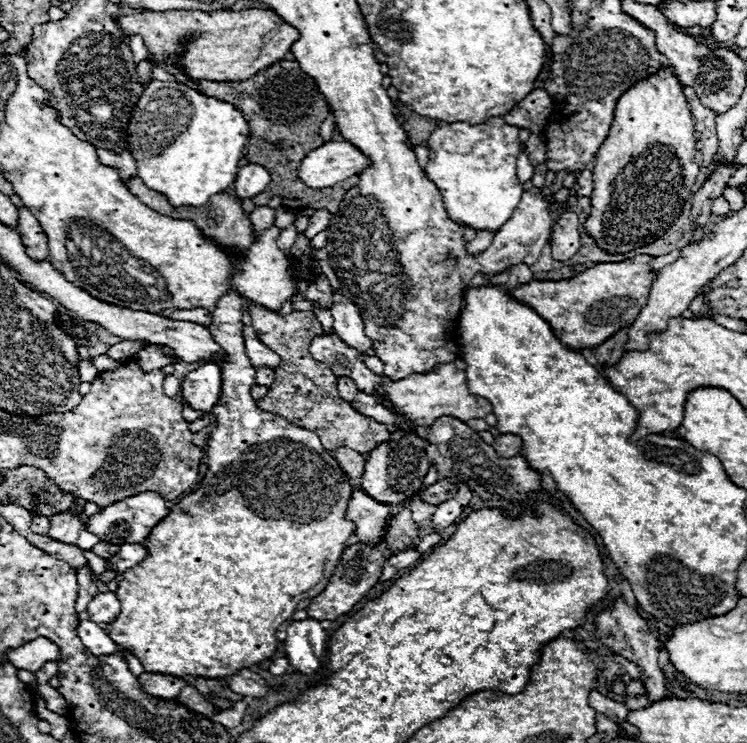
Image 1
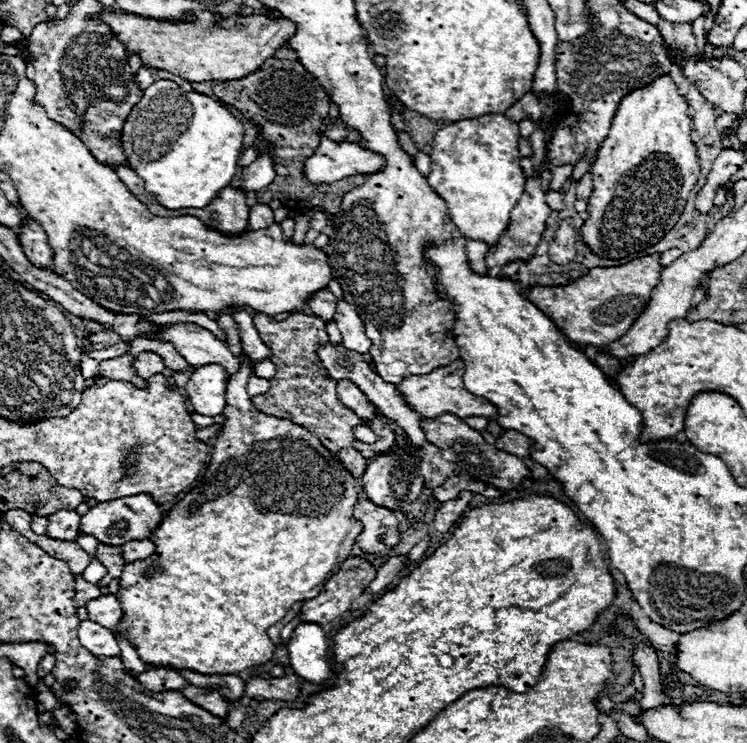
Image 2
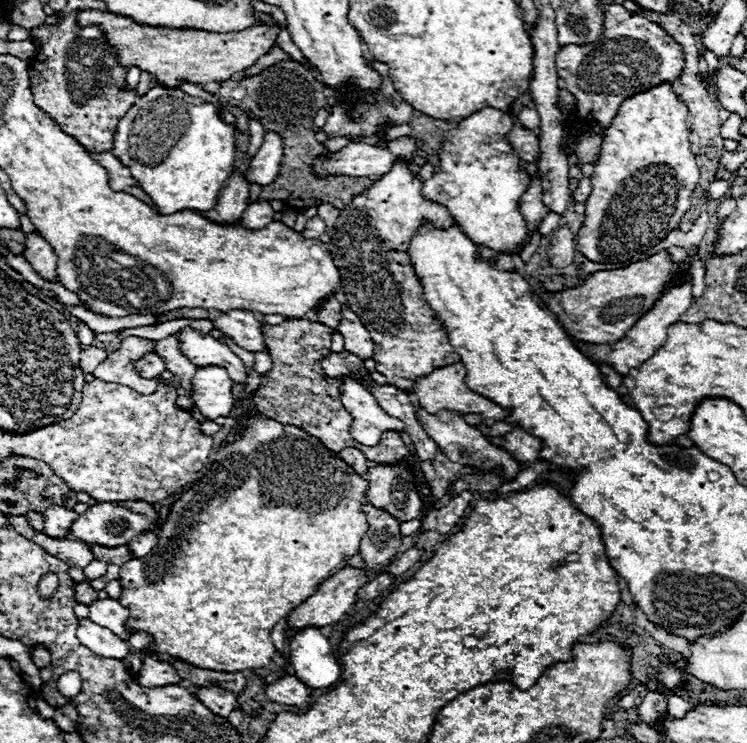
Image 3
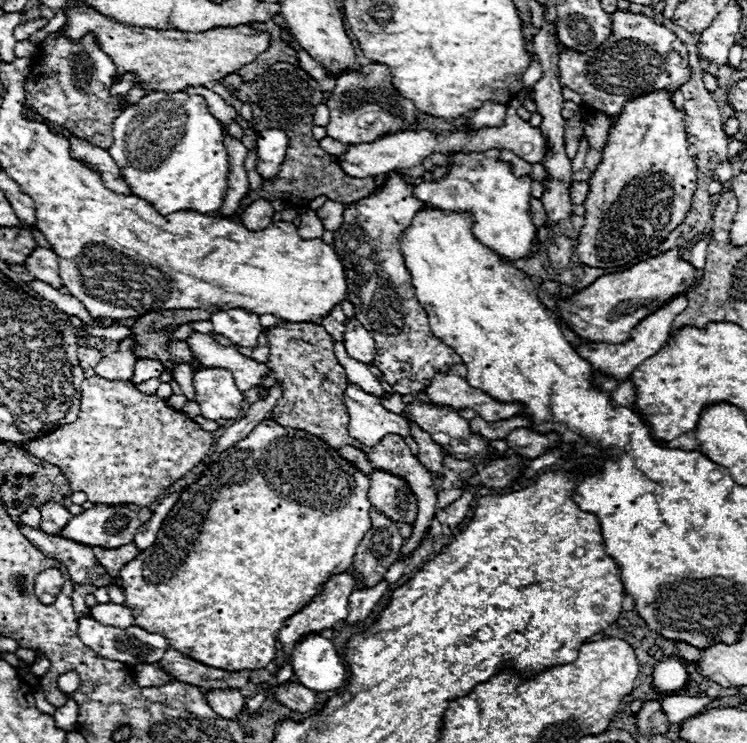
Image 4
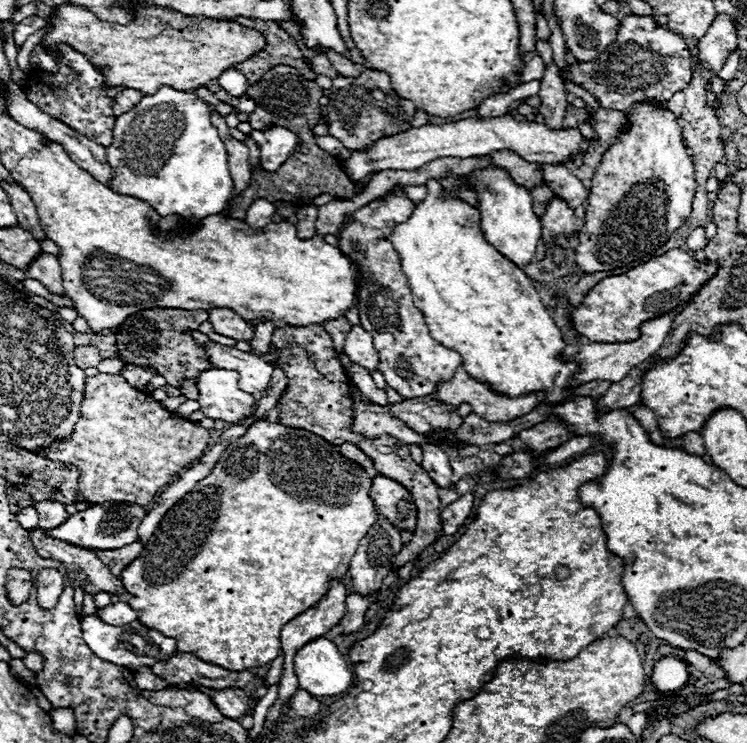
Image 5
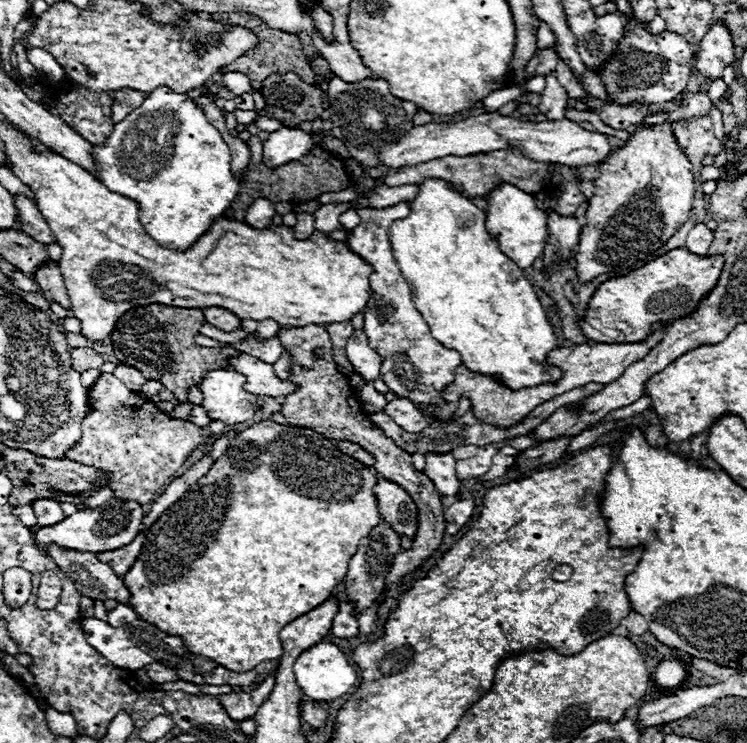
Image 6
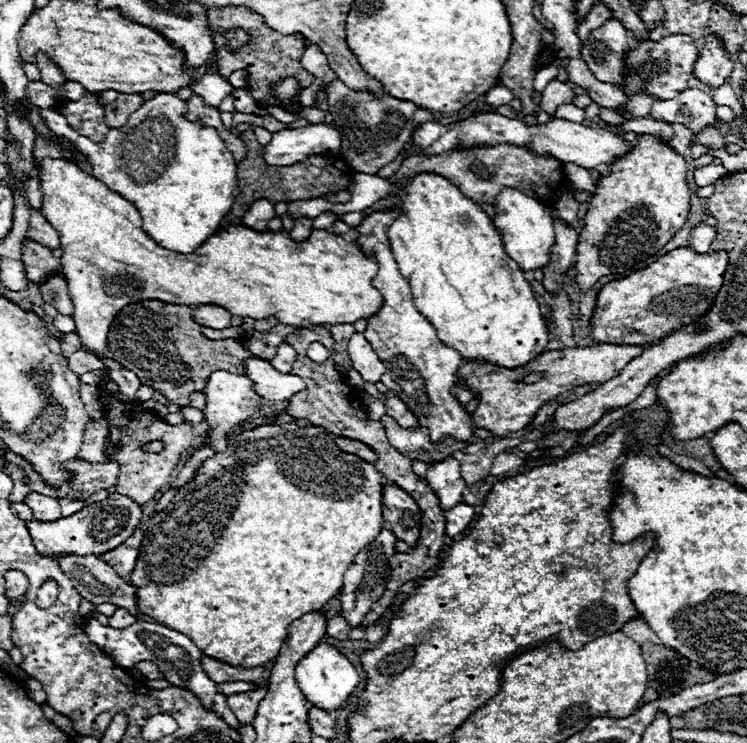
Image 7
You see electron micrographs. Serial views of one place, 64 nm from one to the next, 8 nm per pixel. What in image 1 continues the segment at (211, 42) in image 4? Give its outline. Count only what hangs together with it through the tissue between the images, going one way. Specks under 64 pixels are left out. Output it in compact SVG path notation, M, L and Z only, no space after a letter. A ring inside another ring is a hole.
M250 8L250 10L172 10L172 12L142 12L116 18L126 34L140 34L150 50L152 60L176 58L176 42L188 32L194 32L194 40L188 42L184 52L184 68L192 80L220 80L242 82L250 76L266 70L268 66L284 60L290 52L290 44L298 40L298 30L284 22L274 10Z

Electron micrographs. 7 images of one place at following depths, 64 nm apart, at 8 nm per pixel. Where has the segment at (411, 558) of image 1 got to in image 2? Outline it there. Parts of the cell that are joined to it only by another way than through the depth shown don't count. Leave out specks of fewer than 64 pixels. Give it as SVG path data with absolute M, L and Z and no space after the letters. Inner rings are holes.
M392 556L392 558L388 558L380 566L376 580L372 580L372 584L368 586L368 592L374 594L374 592L380 592L382 588L386 588L392 582L392 576L396 576L406 564L408 564L408 558L406 556Z

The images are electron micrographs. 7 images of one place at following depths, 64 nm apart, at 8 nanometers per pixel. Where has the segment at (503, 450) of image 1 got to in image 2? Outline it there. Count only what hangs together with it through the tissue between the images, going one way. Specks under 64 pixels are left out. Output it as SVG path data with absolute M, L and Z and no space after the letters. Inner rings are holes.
M508 430L504 432L496 444L494 444L498 450L504 450L508 454L514 454L514 456L520 456L520 458L528 458L528 450L532 446L532 440L526 438L524 434L520 432L514 432L514 430Z

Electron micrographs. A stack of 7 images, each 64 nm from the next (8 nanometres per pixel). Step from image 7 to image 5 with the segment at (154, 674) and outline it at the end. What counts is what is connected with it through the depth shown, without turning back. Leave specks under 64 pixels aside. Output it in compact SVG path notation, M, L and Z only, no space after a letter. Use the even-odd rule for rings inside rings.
M176 652L168 660L154 664L152 672L164 678L168 684L200 684L214 690L244 688L254 680L252 672L228 672L184 652Z

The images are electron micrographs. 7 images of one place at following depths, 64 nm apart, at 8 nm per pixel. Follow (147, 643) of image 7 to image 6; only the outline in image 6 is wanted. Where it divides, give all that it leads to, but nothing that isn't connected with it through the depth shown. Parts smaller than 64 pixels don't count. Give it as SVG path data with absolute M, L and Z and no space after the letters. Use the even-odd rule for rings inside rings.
M84 618L82 620L82 628L84 628L84 636L86 642L100 652L106 660L110 660L112 664L120 666L120 668L128 668L128 670L138 670L144 668L152 662L164 662L164 664L180 664L180 678L186 682L194 682L194 684L204 684L202 678L194 672L192 662L188 660L190 652L186 652L182 640L178 636L168 636L164 632L160 632L156 626L146 624L144 620L134 620L132 624L126 624L124 628L112 628L110 624L98 620L98 618Z

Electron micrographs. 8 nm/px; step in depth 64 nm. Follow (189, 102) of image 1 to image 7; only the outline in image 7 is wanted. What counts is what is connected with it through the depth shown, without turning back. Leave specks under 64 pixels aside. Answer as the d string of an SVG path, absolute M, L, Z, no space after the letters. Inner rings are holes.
M158 92L152 100L146 100L134 114L130 114L128 122L122 128L112 128L100 144L94 144L88 138L80 136L76 130L72 130L64 116L50 108L42 108L42 116L48 120L50 130L68 136L88 156L92 166L90 174L96 180L104 182L112 192L118 192L120 196L136 204L148 236L152 236L152 240L156 240L160 246L176 250L180 254L194 252L198 244L202 244L212 232L216 232L240 192L236 178L236 162L228 152L226 144L220 140L218 132L214 128L202 126L200 122L186 120L186 112L186 100L170 92Z

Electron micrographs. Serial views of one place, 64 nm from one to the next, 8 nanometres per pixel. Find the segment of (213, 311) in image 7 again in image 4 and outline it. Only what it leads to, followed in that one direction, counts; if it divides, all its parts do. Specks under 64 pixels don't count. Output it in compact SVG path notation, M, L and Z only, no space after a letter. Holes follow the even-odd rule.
M242 308L232 310L216 310L210 318L214 326L214 334L222 334L230 338L236 346L256 348L258 336L262 332L260 318L252 312L246 312Z

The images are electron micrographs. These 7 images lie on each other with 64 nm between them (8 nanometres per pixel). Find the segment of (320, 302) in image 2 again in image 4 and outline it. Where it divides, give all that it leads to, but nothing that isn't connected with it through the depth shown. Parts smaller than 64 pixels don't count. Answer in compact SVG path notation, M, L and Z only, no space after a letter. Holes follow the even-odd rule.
M334 306L334 310L328 316L320 318L318 324L322 324L328 330L328 334L334 336L334 340L342 340L342 336L344 336L344 320L346 320L346 316L344 316L342 308Z

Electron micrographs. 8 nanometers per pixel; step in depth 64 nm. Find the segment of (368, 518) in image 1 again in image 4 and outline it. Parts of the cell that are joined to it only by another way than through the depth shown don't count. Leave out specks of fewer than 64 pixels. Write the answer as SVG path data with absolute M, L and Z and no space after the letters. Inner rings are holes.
M370 510L370 520L376 536L364 536L354 556L356 574L364 586L374 586L382 580L386 570L400 558L400 548L404 546L394 520L376 510Z

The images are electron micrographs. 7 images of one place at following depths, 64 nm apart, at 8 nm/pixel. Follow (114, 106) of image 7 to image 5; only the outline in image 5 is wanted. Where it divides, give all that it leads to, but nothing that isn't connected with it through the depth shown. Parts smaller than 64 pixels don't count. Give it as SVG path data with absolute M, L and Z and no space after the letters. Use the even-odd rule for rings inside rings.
M126 88L126 90L122 90L114 100L116 100L116 108L114 108L114 112L116 112L116 116L120 116L120 114L124 114L126 110L130 110L130 108L134 108L138 102L140 102L140 98L142 98L144 94L140 92L140 90L132 90L132 88Z

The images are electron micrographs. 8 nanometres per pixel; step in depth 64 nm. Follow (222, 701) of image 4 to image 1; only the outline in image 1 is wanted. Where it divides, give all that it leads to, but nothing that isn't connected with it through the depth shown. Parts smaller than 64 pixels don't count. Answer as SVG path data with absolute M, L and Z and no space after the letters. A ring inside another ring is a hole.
M184 686L176 700L180 700L180 704L184 704L188 710L192 710L192 712L196 712L196 714L202 714L202 716L208 716L208 718L218 712L218 710L214 710L214 706L212 706L206 698L202 698L202 694L200 694L196 688L192 688L192 686Z

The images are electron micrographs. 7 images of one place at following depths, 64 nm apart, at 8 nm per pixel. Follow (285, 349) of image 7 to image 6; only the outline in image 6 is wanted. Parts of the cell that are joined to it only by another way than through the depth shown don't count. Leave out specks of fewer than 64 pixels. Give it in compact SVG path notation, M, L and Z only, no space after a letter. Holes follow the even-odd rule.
M286 352L278 358L278 362L274 362L274 374L280 380L288 380L288 364L290 364L290 356Z

